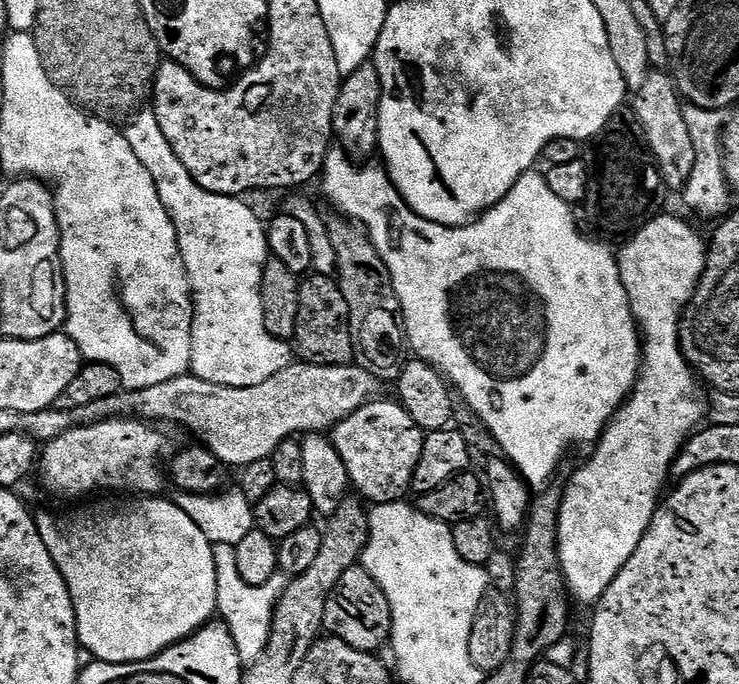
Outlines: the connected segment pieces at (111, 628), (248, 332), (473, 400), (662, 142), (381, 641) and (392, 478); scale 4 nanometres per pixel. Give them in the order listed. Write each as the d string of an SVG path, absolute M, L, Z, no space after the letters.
M141 496L132 498L128 504L128 512L95 512L92 508L80 508L73 514L72 520L68 516L56 517L52 512L35 513L38 534L42 534L42 542L46 542L46 550L50 550L50 558L58 566L66 586L70 590L70 598L74 602L76 615L76 637L80 639L81 649L88 652L101 664L137 664L139 660L148 660L151 656L158 655L172 644L184 640L187 636L197 632L217 615L216 607L216 567L214 566L214 546L190 522L186 510L182 510L171 499L164 500L160 496Z
M155 111L137 112L123 129L123 134L130 142L134 154L138 154L138 162L142 162L146 170L150 170L150 178L154 178L156 183L158 198L162 198L162 206L166 206L166 214L170 214L174 222L176 241L192 287L191 375L206 382L214 382L218 386L258 386L258 382L274 378L278 370L293 363L294 348L291 343L272 337L263 325L260 287L263 270L270 257L265 221L260 221L255 210L250 205L243 204L243 199L202 190L202 186L198 186L198 182L190 178L186 166L182 166L170 142L166 142L166 134L162 134L162 126L158 126Z
M333 147L324 160L324 192L339 215L359 224L367 232L382 262L386 262L386 270L390 274L400 303L402 327L411 351L413 348L416 351L413 353L419 359L428 361L433 368L439 368L447 377L459 399L461 396L468 403L465 404L467 411L473 412L476 419L488 427L489 434L496 439L498 446L502 446L504 455L512 461L513 468L520 473L521 478L532 486L547 485L551 481L548 479L555 474L560 459L567 454L571 444L580 444L583 440L595 442L600 439L600 433L612 419L616 409L628 399L632 387L636 384L636 377L640 375L642 337L637 329L636 319L632 316L628 295L620 281L617 257L606 245L580 233L580 228L576 225L576 216L572 213L575 212L573 205L562 202L562 198L558 198L554 190L550 190L547 179L541 173L539 176L539 171L525 172L518 178L518 182L514 182L510 194L506 194L502 202L498 202L489 212L483 212L471 224L464 224L460 228L447 228L419 216L393 186L383 167L375 168L372 162L368 162L365 163L368 164L365 168L359 168L355 163L359 164L343 148Z
M649 71L646 82L642 82L642 86L638 86L631 93L630 104L631 100L631 115L635 116L636 121L638 121L638 123L644 128L644 133L648 139L648 145L654 154L656 165L660 168L660 173L662 174L665 185L667 185L669 189L683 189L685 182L690 178L690 170L694 170L694 154L696 151L694 150L694 141L690 139L690 130L686 127L684 104L682 103L680 91L676 88L676 81L672 79L667 71Z
M362 566L346 570L338 578L336 589L328 596L323 631L329 636L336 636L342 642L354 646L359 652L376 654L384 644L392 639L392 611L390 602L374 582L374 578Z
M377 398L354 410L354 414L338 422L330 432L332 444L342 462L346 462L351 487L355 491L357 488L365 501L372 500L373 505L394 504L409 495L414 466L418 466L418 458L422 458L426 435L401 404L395 399L384 399Z

